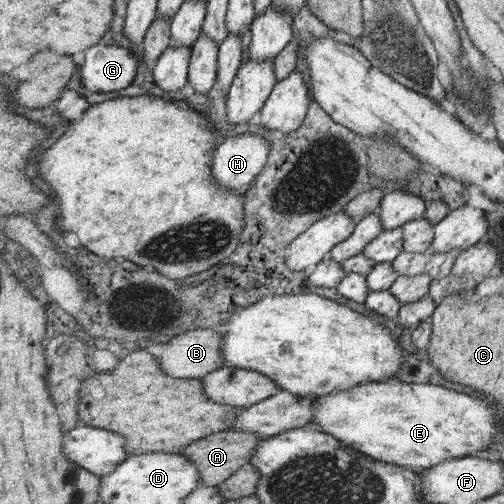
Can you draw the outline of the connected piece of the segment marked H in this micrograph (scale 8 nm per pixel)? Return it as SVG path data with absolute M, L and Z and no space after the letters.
M248 132L219 142L212 154L212 180L228 190L246 190L266 166L270 148L272 142Z

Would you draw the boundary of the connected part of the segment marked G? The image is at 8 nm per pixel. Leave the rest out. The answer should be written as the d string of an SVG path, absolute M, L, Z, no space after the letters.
M100 42L85 52L80 82L90 92L120 92L135 84L141 65L137 50Z

